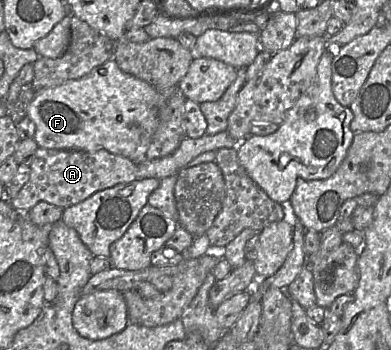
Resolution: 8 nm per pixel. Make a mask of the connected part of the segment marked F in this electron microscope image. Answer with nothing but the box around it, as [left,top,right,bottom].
[26,58,160,157]

